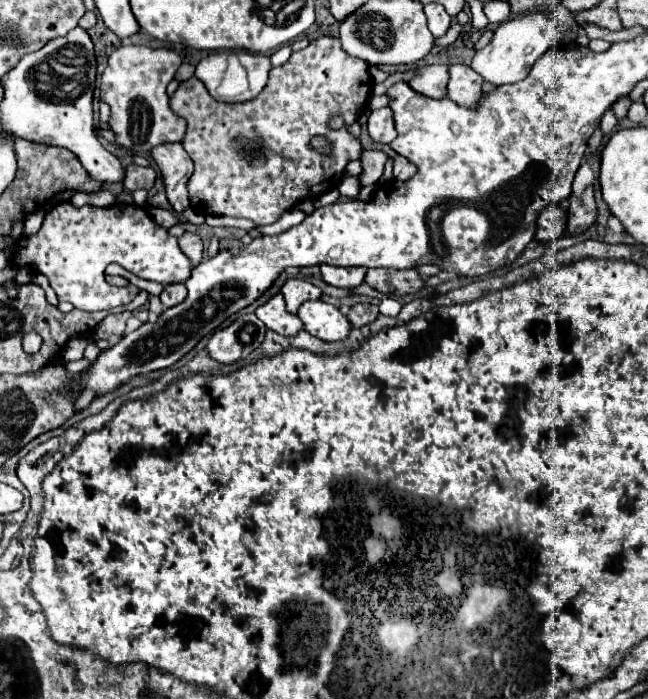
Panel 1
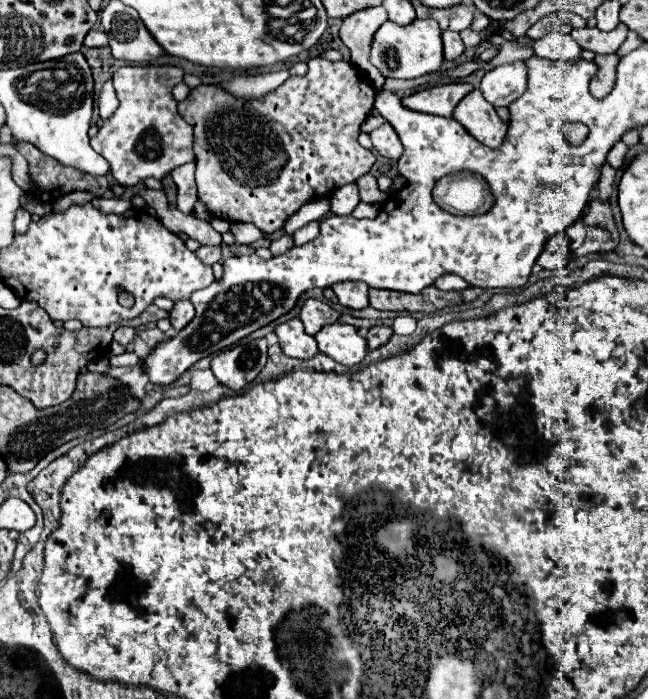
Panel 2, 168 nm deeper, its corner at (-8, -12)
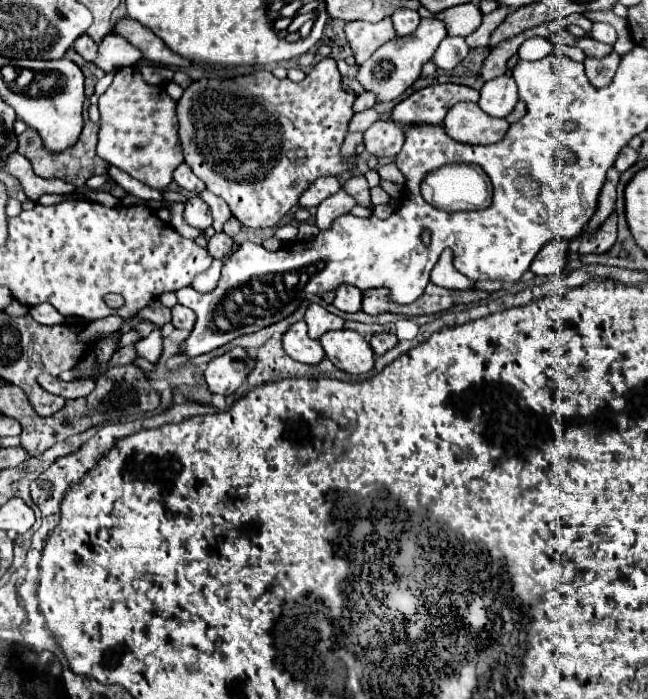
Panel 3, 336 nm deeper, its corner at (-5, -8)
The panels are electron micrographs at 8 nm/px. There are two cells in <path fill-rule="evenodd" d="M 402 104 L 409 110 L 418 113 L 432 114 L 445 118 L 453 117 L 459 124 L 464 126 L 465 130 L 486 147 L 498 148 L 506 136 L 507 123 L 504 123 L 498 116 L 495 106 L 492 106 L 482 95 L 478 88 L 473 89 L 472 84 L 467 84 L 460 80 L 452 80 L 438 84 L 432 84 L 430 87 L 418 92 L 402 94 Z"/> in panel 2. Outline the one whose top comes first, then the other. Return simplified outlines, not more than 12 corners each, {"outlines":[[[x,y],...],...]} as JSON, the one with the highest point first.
{"outlines":[[[460,80],[402,94],[402,104],[418,113],[453,117],[473,90]],[[478,88],[453,118],[486,147],[500,147],[507,123]]]}

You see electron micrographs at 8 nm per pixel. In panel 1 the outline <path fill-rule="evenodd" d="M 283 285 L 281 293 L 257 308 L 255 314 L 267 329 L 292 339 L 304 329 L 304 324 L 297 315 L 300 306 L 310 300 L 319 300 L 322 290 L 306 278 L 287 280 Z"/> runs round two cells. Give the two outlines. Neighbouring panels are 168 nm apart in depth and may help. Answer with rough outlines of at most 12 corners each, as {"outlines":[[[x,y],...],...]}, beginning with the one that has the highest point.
{"outlines":[[[306,278],[287,280],[281,287],[290,314],[302,304],[319,300],[322,290]],[[278,293],[255,311],[267,329],[292,339],[304,329]]]}

